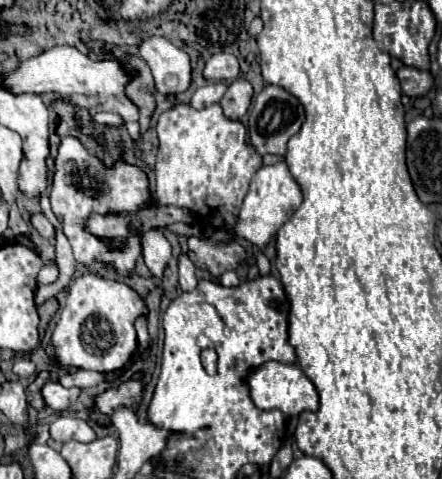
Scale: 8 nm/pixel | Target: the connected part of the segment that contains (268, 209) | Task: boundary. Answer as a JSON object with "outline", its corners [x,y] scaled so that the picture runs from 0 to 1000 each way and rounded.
{"outline":[[[645,340],[590,349],[577,361],[568,390],[563,390],[563,399],[550,415],[550,428],[545,428],[545,441],[541,441],[541,453],[536,453],[532,486],[536,486],[536,495],[550,495],[581,516],[600,516],[622,495],[631,474],[649,466],[649,457],[658,457],[663,428],[676,428],[683,422],[686,403],[676,399],[676,386],[658,370],[654,349]]]}

